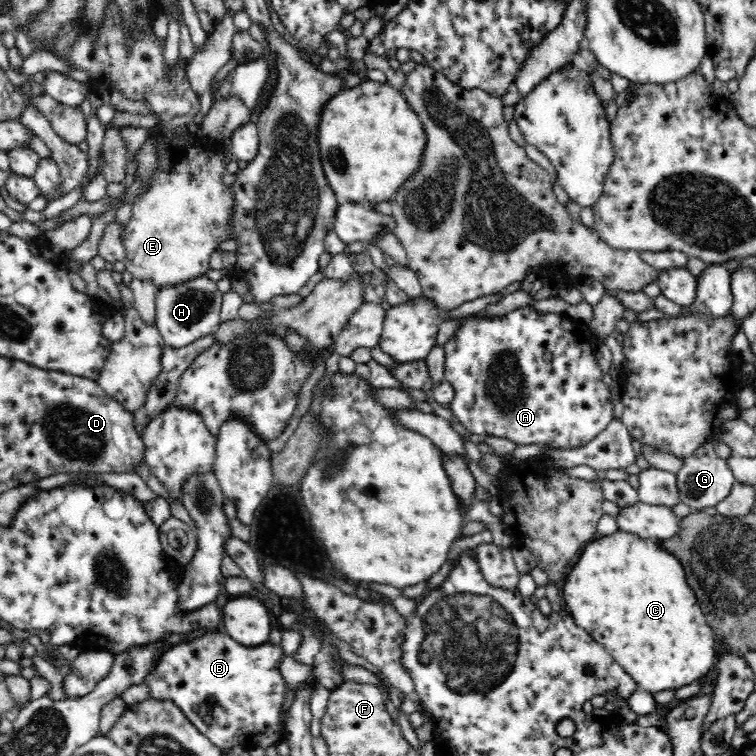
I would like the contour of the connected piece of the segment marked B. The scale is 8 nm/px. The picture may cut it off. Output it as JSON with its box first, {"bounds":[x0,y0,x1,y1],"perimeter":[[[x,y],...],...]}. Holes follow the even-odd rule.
{"bounds":[140,631,293,751],"perimeter":[[[218,631],[195,638],[166,649],[148,669],[140,685],[146,686],[148,699],[158,702],[168,702],[177,706],[182,714],[204,735],[212,744],[221,749],[232,749],[234,745],[247,751],[254,748],[264,748],[278,744],[287,738],[285,722],[279,722],[279,712],[282,705],[291,703],[293,690],[285,690],[284,681],[280,676],[281,650],[279,645],[267,642],[256,646],[246,646],[236,642],[228,634]],[[211,712],[214,721],[211,725],[202,723],[200,716]]]}

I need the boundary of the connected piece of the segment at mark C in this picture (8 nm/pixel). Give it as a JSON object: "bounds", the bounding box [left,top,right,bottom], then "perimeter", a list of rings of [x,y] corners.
{"bounds":[562,528,716,694],"perimeter":[[[618,528],[614,534],[597,537],[588,548],[581,551],[580,560],[570,567],[572,572],[566,574],[564,588],[562,588],[562,596],[566,600],[566,608],[568,612],[574,616],[576,625],[580,624],[584,630],[588,630],[590,635],[594,637],[596,642],[600,642],[602,646],[606,646],[606,650],[614,656],[614,660],[626,670],[626,674],[630,674],[630,678],[634,680],[638,688],[644,689],[650,694],[654,692],[664,692],[664,690],[680,690],[693,682],[706,681],[706,674],[710,672],[710,668],[715,665],[716,659],[716,635],[715,630],[708,624],[708,619],[705,617],[704,611],[698,604],[698,598],[694,594],[694,590],[688,586],[686,578],[684,578],[684,568],[681,562],[672,556],[668,551],[664,550],[661,544],[653,539],[640,538],[638,534],[624,529]]]}

